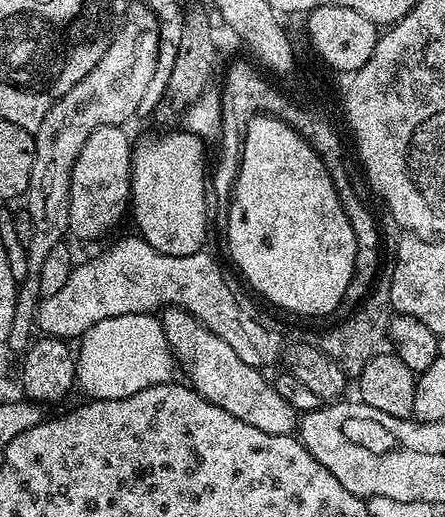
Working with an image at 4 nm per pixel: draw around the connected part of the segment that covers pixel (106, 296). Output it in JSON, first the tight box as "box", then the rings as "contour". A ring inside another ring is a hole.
{"box":[35,234,283,370],"contour":[[[139,234],[127,236],[109,245],[100,256],[84,264],[76,263],[65,286],[61,286],[57,294],[39,301],[35,327],[43,336],[71,342],[83,337],[90,328],[97,326],[97,322],[105,322],[105,318],[121,318],[121,314],[155,314],[166,307],[180,308],[193,314],[209,331],[217,334],[217,338],[229,342],[249,366],[267,370],[270,364],[278,362],[283,340],[273,329],[258,324],[239,305],[218,262],[208,252],[202,250],[174,257],[155,250]]]}

